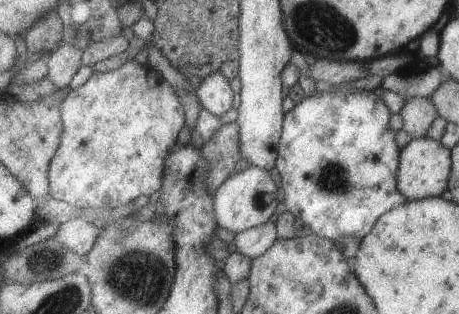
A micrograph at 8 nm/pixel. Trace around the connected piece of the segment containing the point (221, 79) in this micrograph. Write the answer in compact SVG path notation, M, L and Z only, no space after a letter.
M221 71L204 78L195 94L203 108L219 117L233 109L233 89L229 78Z

